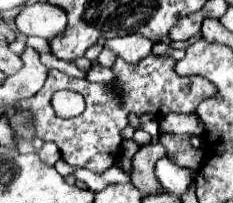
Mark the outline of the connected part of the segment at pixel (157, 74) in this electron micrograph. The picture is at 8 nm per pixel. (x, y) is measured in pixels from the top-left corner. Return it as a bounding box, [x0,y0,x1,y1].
[18,53,216,173]

